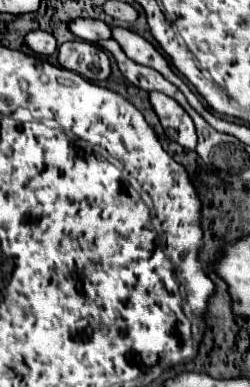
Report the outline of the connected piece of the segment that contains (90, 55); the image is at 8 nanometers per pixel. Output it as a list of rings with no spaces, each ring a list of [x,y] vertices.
[[[78,39],[58,47],[58,63],[88,81],[104,81],[110,75],[110,59],[106,51]]]

